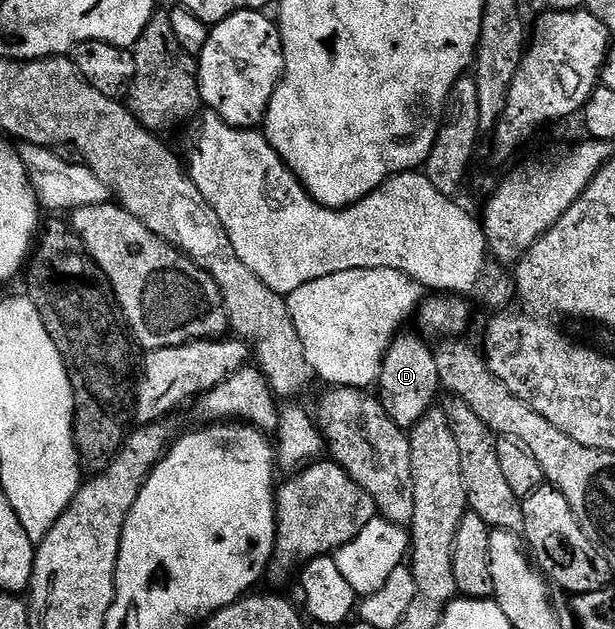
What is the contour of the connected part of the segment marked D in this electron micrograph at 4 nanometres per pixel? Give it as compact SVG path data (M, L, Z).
M399 334L394 337L390 348L382 357L382 369L376 385L384 410L392 421L405 430L413 428L416 422L420 422L420 418L424 418L429 408L435 407L437 400L434 399L440 393L434 348L426 345L427 341L421 335L418 336Z

